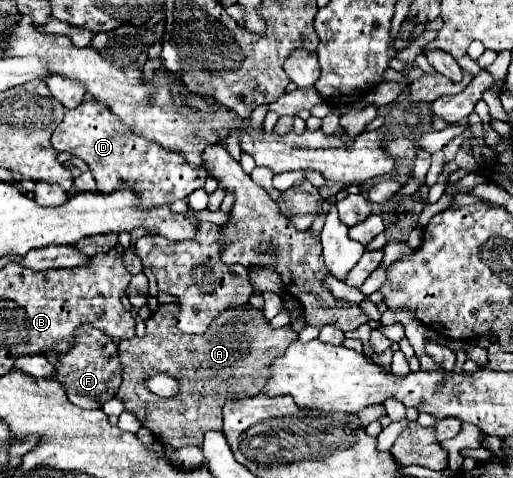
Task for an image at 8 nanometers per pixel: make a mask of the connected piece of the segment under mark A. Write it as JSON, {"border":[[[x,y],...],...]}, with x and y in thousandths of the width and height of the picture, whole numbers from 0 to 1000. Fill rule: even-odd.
{"border":[[[320,636],[285,669],[285,703],[253,707],[230,720],[238,757],[238,803],[226,824],[242,841],[242,858],[257,862],[281,895],[308,908],[324,937],[351,937],[359,929],[394,933],[394,912],[405,895],[433,900],[433,854],[448,824],[480,820],[499,828],[511,820],[522,791],[522,762],[534,745],[554,741],[573,703],[569,682],[530,690],[507,649],[464,644],[460,678],[433,678],[409,686],[394,703],[359,699],[339,682],[339,661],[351,640]],[[304,782],[327,782],[347,795],[351,820],[335,833],[316,833],[285,812],[285,795]]]}

